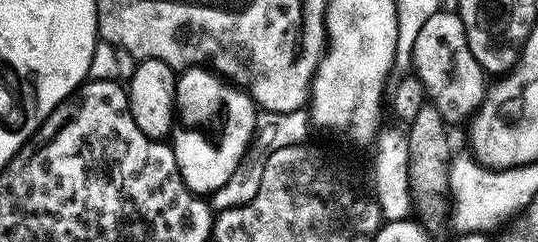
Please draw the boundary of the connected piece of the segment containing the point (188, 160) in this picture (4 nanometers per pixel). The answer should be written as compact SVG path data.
M192 67L184 69L175 78L175 111L177 114L177 124L173 129L173 136L170 138L169 144L175 158L177 159L177 167L181 171L181 179L186 183L188 189L192 189L200 195L210 195L216 193L218 189L225 183L229 183L229 179L241 168L247 153L247 148L250 150L253 145L253 138L257 133L257 106L251 99L251 94L240 89L237 85L232 85L230 81L219 76L218 73L207 67Z

